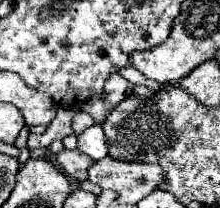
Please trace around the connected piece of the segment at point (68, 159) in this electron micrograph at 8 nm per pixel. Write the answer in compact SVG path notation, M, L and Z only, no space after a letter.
M61 150L55 156L55 164L69 176L69 178L77 178L77 180L85 180L87 178L87 170L93 164L93 160L79 152L79 150Z

